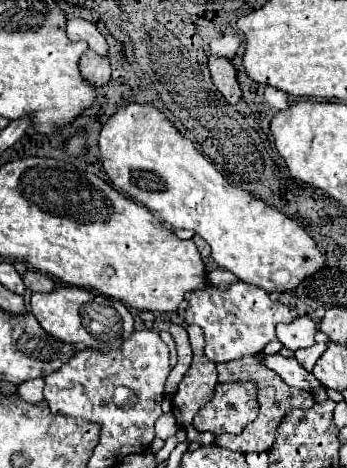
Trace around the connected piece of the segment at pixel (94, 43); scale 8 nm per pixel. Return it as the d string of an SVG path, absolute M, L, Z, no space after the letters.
M81 18L67 20L67 36L69 36L69 40L85 40L89 44L89 48L101 56L107 54L107 42L105 42L103 34L97 30L95 24L91 24L87 20L81 20Z

